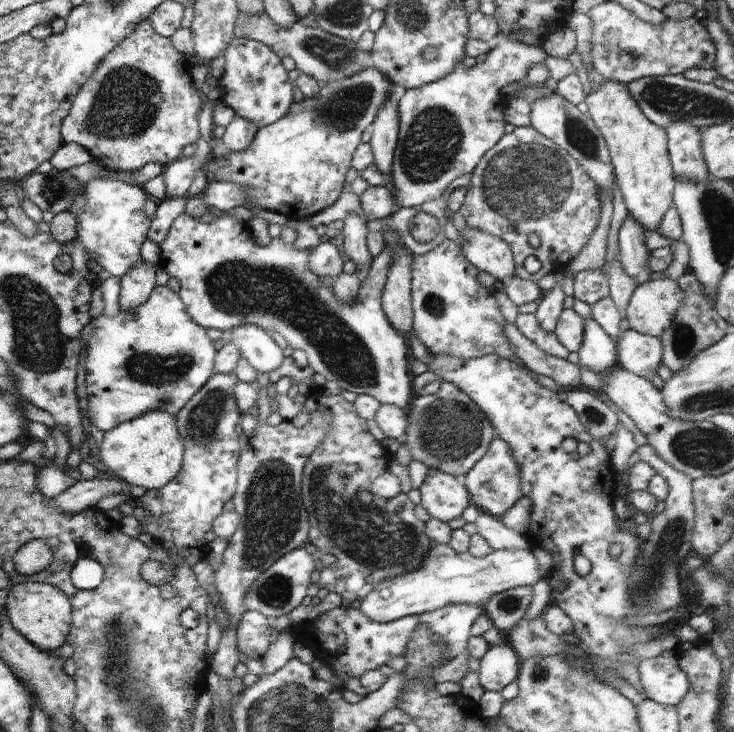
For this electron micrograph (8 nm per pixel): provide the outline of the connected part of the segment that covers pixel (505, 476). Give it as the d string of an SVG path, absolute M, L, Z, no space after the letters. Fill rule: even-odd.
M493 438L486 454L465 474L462 479L471 502L480 512L502 518L508 508L512 508L522 497L520 488L520 468L512 456L512 449L501 438Z

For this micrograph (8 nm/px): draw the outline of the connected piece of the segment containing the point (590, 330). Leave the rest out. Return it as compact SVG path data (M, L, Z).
M583 318L584 340L578 349L578 366L596 373L608 370L617 363L616 342L602 330L594 318Z

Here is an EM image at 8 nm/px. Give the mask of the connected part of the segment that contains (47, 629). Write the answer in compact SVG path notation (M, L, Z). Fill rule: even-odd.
M34 581L13 585L6 599L5 609L12 626L40 650L52 652L66 643L72 628L72 606L70 599L59 588Z

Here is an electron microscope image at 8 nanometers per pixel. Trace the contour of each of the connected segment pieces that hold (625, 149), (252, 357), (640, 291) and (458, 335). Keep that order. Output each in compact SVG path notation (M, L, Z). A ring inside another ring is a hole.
M606 80L585 96L584 102L588 107L587 114L607 144L614 176L628 208L627 216L640 222L646 230L656 231L668 209L673 206L672 194L676 184L665 128L650 122L630 96L628 86L616 80Z
M252 324L232 328L226 338L238 345L240 354L256 372L270 374L284 360L283 349L272 339L271 333Z
M662 277L643 282L636 287L628 306L624 308L623 315L628 323L627 327L642 334L660 338L662 332L672 324L675 312L678 312L678 308L682 306L682 300L684 300L684 292L680 290L676 281L670 280L670 278Z
M445 238L440 245L424 254L411 254L410 264L411 300L413 310L413 332L428 352L433 354L448 354L460 360L482 358L493 354L500 358L509 359L514 355L512 344L504 336L506 320L502 316L492 288L482 287L478 281L479 271L470 264L464 252L456 242Z

